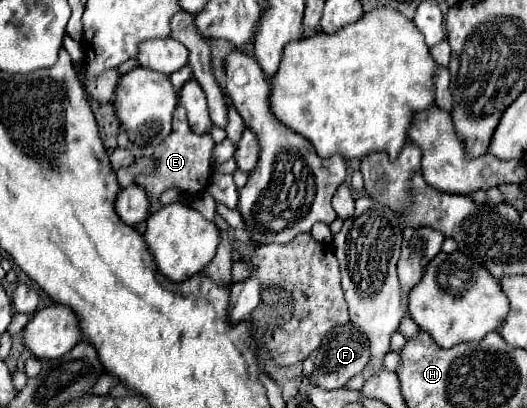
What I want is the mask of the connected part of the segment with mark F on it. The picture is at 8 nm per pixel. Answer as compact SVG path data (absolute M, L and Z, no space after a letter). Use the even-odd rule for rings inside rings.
M349 322L333 328L331 336L325 336L321 348L317 350L313 364L315 364L315 370L309 378L311 386L321 386L325 390L343 388L353 376L363 372L365 366L369 364L369 340L365 340L365 332L361 332L359 328L353 328Z

